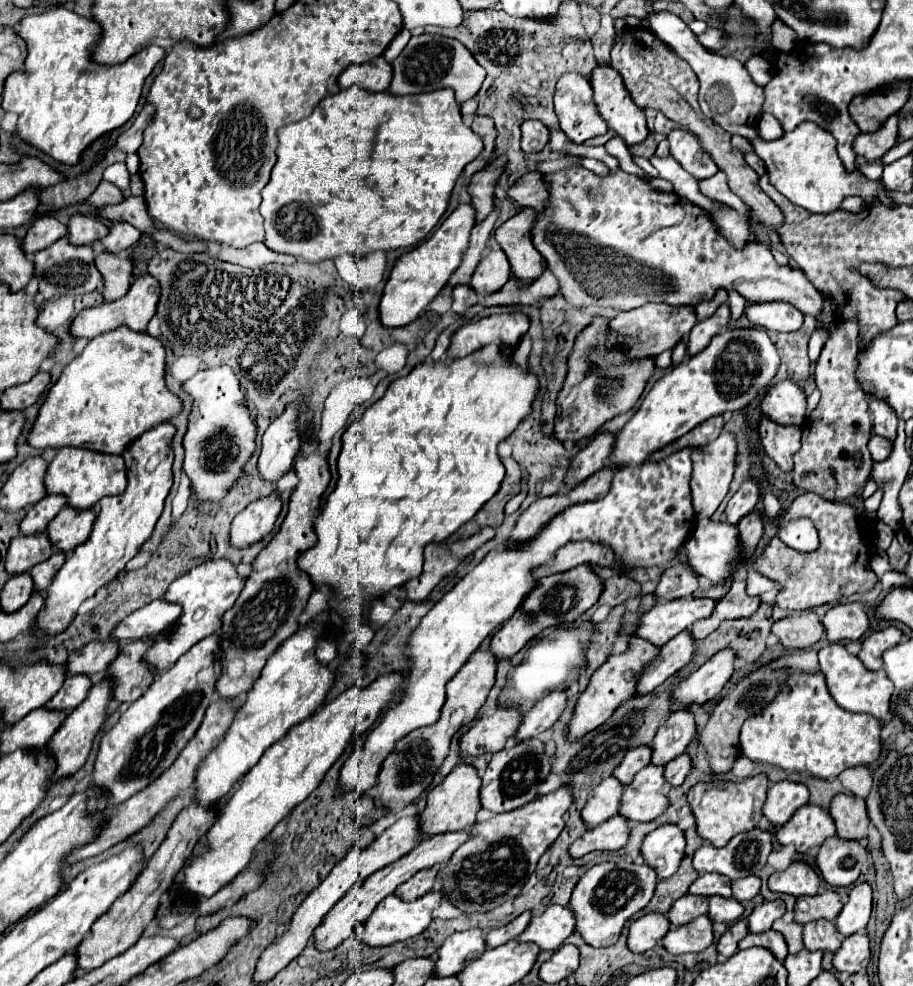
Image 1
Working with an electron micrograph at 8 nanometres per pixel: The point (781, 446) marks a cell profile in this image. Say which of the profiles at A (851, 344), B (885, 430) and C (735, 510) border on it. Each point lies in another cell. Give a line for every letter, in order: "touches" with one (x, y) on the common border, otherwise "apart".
A: touches (798, 450)
B: apart
C: apart

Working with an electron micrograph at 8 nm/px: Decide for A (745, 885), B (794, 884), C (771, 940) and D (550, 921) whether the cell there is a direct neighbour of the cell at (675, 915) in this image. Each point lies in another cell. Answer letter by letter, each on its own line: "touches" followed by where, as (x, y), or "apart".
A: apart
B: apart
C: apart
D: apart

